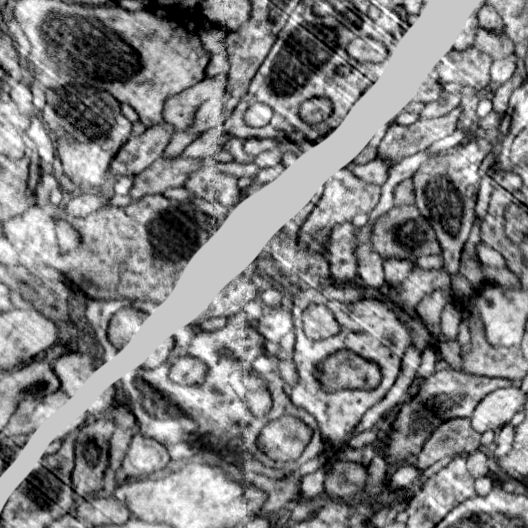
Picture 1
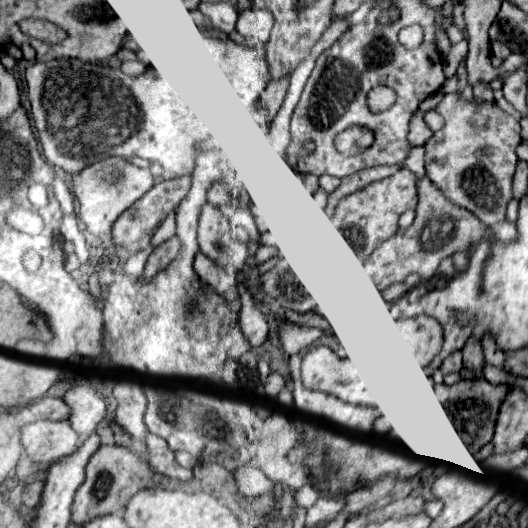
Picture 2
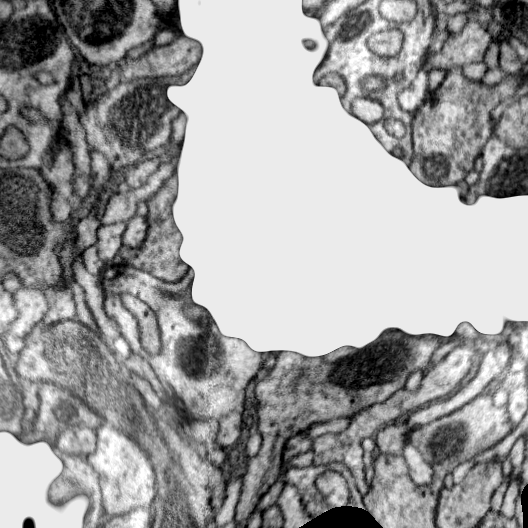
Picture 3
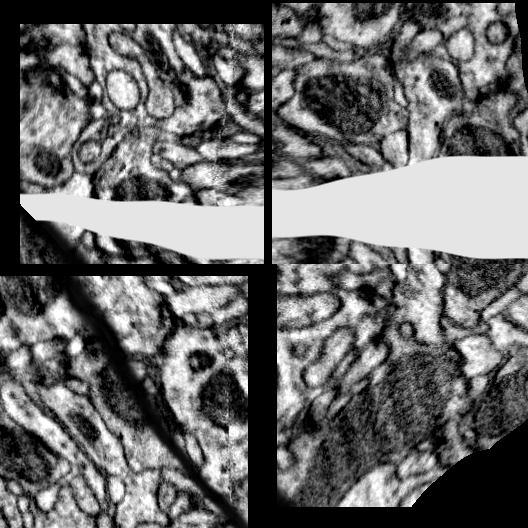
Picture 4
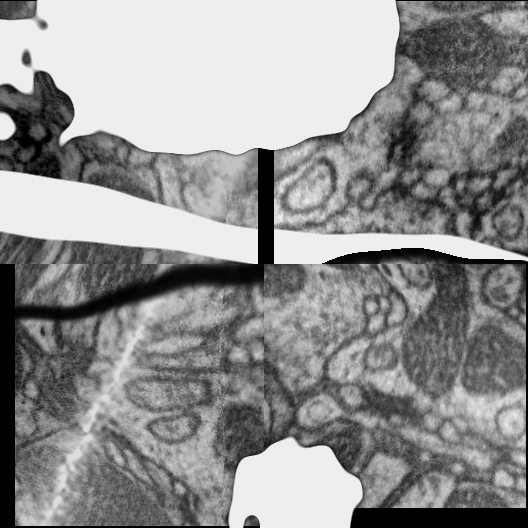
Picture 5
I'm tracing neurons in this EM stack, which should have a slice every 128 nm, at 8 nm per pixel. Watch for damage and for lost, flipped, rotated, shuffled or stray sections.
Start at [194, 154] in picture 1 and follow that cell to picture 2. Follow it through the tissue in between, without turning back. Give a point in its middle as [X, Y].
[220, 195]

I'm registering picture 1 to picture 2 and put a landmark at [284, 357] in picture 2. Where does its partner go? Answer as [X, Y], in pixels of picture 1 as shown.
[294, 310]

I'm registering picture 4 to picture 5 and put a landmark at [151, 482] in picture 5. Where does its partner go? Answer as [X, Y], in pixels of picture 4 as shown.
[336, 403]

